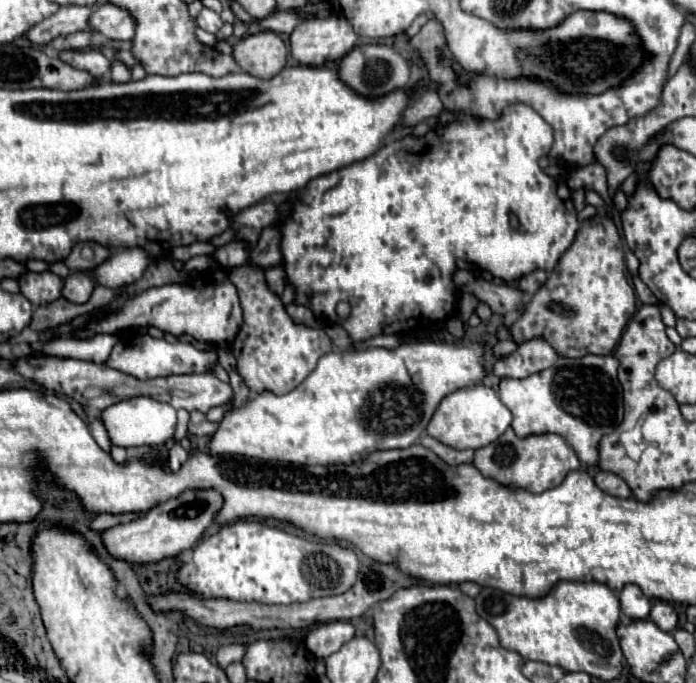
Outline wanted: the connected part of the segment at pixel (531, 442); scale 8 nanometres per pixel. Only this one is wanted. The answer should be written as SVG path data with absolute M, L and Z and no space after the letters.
M507 429L495 443L481 447L475 451L473 465L481 471L483 477L489 477L511 489L531 489L531 493L541 493L545 489L553 489L563 483L567 473L577 471L581 461L567 445L567 441L559 435L531 435L519 439L513 429Z

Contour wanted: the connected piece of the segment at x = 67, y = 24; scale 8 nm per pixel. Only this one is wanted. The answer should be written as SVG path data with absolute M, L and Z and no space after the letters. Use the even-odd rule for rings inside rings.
M77 5L61 7L55 15L47 17L43 23L35 25L27 33L27 39L33 41L33 43L37 43L37 45L47 45L55 37L87 29L91 13L93 13L91 7L77 7Z

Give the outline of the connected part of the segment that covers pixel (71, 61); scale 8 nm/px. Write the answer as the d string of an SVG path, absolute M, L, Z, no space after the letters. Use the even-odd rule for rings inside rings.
M61 51L59 59L75 69L85 69L93 77L105 77L111 71L111 61L97 51Z

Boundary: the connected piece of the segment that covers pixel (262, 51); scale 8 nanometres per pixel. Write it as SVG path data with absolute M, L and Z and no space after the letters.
M273 31L243 37L231 51L235 63L253 77L275 77L287 63L287 47Z

